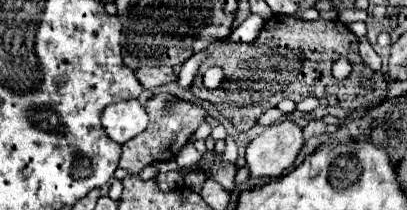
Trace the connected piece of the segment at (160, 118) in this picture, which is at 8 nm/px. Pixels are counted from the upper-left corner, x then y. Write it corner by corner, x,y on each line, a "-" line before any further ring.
160,93
154,95
148,103
146,103
146,113
150,115
150,123
148,127
136,135
136,139
130,139
128,143
122,145
122,157
120,157
120,167
130,171
130,173
138,173
142,171
146,165
152,165
156,161
170,161
176,157
176,153
188,143
188,139
192,137
192,133
206,121
208,111
196,103
178,99
174,95
168,93

